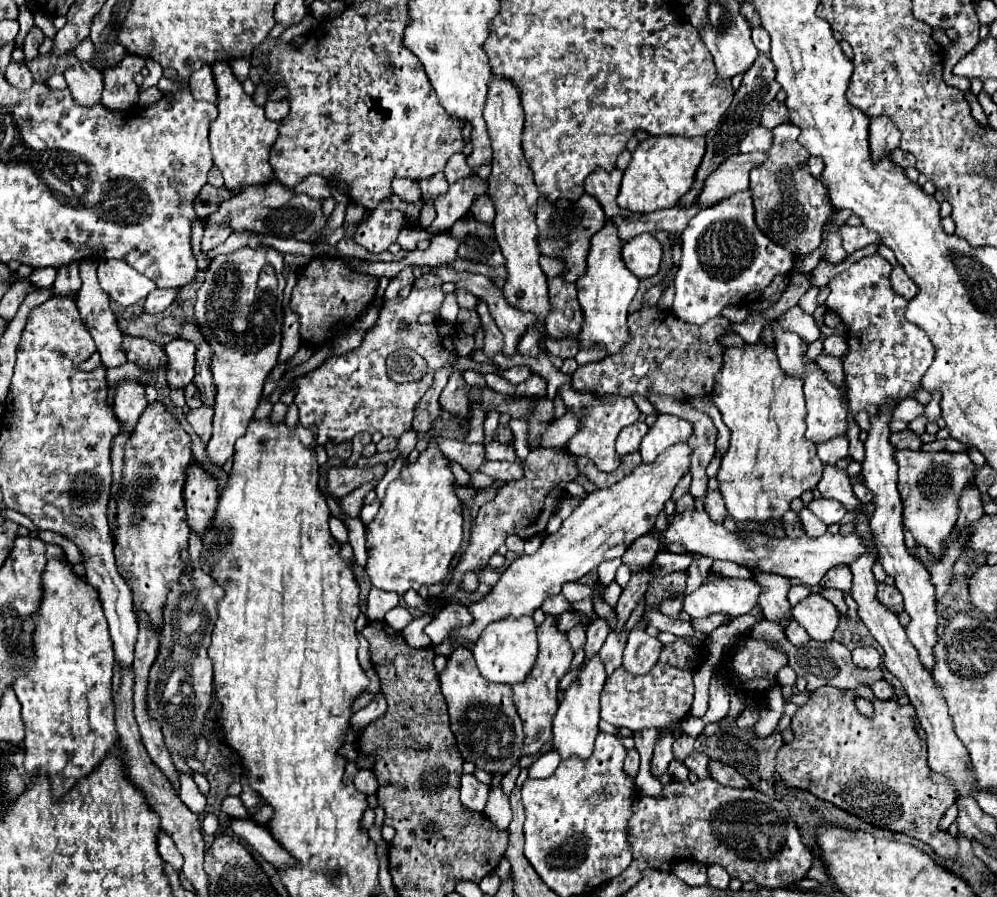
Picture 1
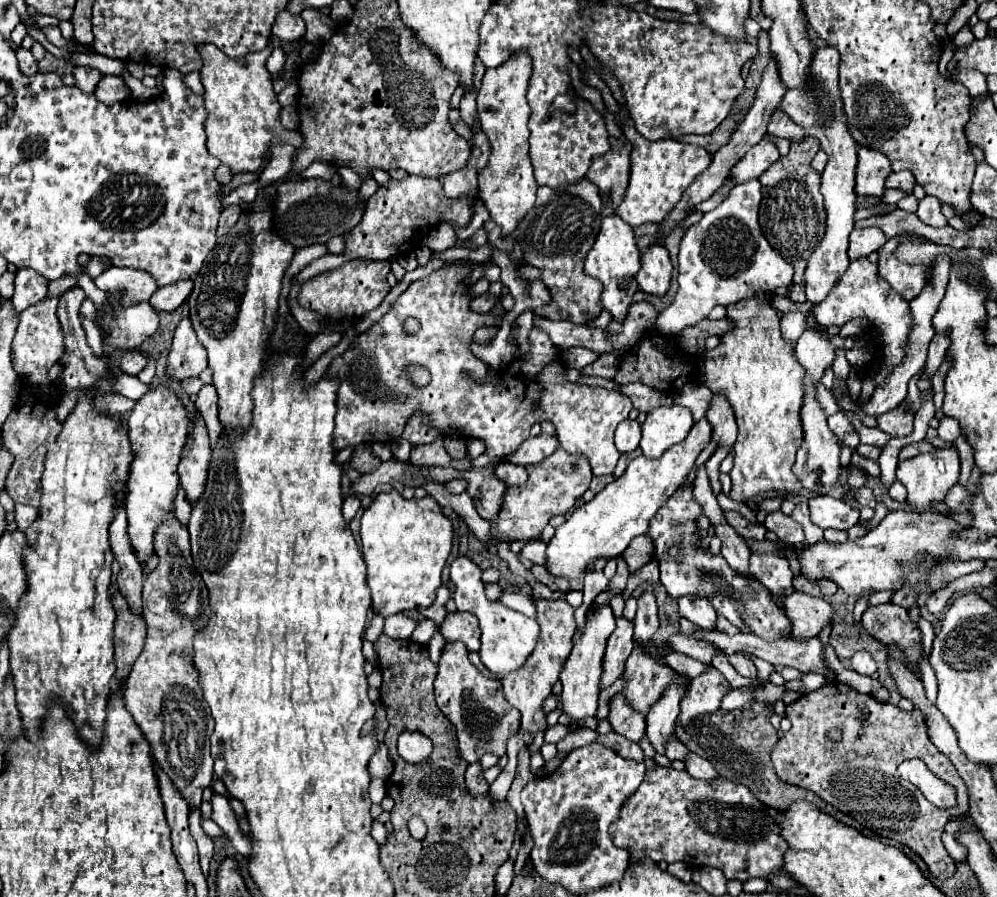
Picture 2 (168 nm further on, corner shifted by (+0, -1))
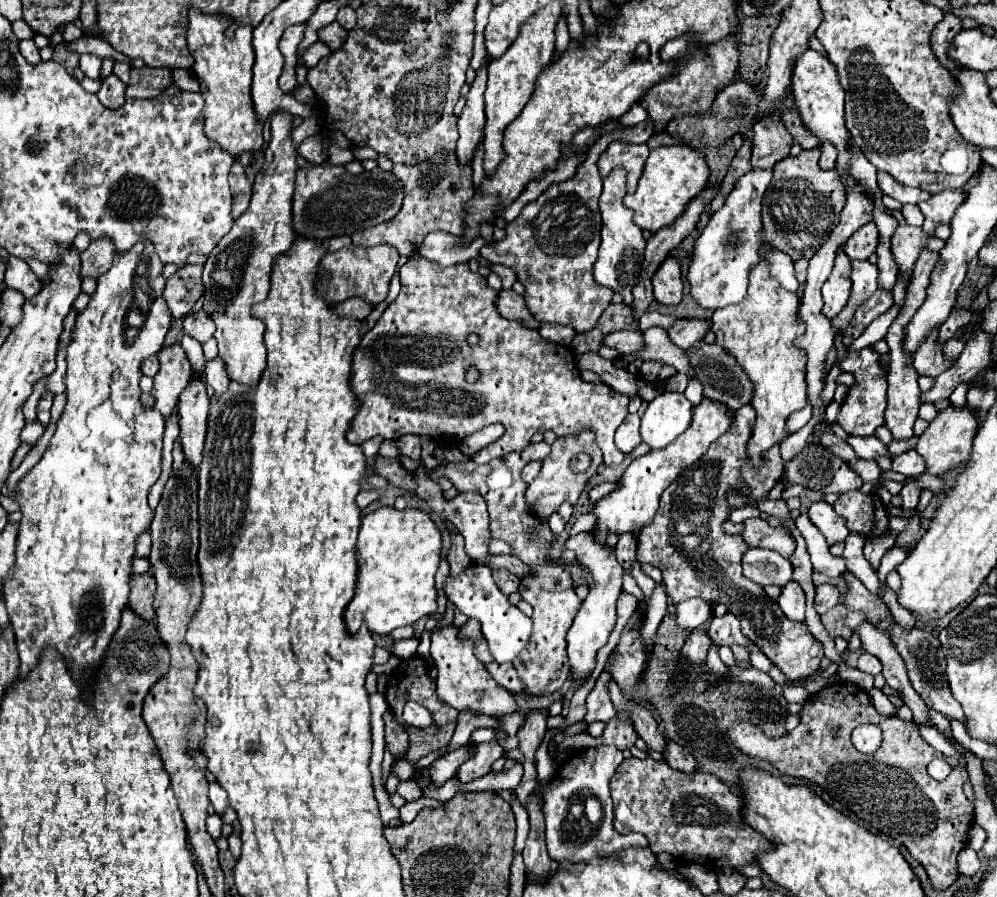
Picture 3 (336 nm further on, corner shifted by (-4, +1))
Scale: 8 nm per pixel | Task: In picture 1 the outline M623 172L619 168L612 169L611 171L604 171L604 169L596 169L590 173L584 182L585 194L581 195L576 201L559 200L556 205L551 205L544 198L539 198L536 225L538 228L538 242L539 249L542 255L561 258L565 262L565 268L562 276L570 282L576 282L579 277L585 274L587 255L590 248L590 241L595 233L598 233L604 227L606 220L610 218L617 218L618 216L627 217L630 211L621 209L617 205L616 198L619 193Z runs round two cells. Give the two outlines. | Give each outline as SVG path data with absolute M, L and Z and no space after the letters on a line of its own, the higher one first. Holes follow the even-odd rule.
M619 168L611 171L596 169L587 176L586 182L584 182L585 193L597 199L608 219L630 215L630 211L621 209L616 202L622 178L623 172Z
M588 193L581 195L576 201L559 200L556 205L551 205L544 198L539 198L536 225L539 231L538 242L540 252L542 255L557 257L564 260L566 265L562 272L562 276L565 276L567 281L576 282L579 277L585 274L591 238L604 227L606 220L608 220L608 217L605 216L605 212L603 212L600 203Z

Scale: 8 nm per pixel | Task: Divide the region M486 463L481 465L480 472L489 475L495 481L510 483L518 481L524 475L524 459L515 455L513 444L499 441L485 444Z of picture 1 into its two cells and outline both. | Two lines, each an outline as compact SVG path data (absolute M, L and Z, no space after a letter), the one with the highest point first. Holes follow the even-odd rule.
M495 440L492 443L485 444L485 455L486 460L502 460L524 466L524 459L515 455L513 444L505 444Z
M486 460L486 463L481 465L480 472L489 475L495 481L503 481L504 484L521 479L524 475L524 466L502 460Z

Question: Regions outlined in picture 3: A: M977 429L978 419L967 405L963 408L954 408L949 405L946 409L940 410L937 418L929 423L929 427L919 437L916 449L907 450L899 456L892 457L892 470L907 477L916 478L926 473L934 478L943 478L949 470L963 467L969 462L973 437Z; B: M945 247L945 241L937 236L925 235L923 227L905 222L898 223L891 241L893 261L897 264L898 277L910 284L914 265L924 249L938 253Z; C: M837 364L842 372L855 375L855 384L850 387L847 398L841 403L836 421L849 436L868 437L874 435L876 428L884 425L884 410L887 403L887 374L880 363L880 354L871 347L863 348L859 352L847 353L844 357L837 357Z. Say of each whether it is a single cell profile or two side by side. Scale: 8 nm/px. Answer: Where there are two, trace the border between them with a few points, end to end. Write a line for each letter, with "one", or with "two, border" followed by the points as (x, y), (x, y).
A: two, border (916, 449), (923, 458), (925, 472)
B: one
C: one

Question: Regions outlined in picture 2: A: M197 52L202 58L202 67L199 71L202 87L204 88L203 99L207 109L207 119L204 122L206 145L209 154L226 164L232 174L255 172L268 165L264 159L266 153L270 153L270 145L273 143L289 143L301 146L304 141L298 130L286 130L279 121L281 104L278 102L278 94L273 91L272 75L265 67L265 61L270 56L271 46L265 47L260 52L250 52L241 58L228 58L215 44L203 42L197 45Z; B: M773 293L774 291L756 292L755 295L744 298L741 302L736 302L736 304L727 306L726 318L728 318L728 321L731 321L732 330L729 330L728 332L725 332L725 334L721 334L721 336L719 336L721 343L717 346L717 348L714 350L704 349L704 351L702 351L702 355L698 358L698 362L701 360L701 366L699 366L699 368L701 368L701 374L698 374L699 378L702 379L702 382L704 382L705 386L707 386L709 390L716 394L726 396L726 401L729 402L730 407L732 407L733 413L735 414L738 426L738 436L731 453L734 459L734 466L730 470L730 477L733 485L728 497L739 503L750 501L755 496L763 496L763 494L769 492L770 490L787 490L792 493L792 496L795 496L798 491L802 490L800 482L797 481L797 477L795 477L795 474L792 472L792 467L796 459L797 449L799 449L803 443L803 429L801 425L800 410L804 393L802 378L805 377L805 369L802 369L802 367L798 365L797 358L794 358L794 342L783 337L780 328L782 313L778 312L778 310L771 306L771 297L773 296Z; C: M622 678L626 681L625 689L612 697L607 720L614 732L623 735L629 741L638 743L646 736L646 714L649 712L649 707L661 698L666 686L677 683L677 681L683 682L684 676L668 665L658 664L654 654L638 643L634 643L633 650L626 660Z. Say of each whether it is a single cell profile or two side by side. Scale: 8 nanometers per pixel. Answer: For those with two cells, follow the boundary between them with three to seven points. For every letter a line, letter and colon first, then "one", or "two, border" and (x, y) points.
A: one
B: one
C: two, border (622, 692), (626, 701), (634, 709), (645, 715)

